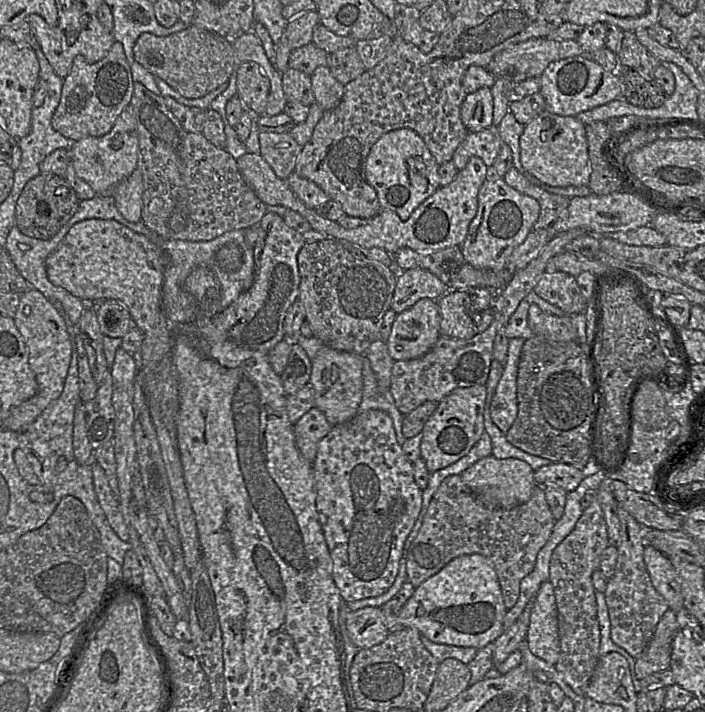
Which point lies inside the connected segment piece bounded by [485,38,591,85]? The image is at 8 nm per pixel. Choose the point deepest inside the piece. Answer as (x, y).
(528, 59)

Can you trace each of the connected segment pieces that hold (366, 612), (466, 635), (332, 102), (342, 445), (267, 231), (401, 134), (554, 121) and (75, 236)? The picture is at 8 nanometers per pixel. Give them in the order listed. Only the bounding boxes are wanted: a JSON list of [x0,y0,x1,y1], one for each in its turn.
[[346,607,389,649],[399,554,507,650],[311,66,345,111],[312,409,422,603],[212,212,306,354],[364,128,440,221],[519,111,591,187],[46,219,167,333]]

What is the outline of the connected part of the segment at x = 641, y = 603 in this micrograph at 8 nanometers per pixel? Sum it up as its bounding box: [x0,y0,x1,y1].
[604,504,669,658]

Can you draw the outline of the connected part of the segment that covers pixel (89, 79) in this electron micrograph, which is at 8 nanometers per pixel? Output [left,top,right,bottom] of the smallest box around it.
[51,41,133,142]

